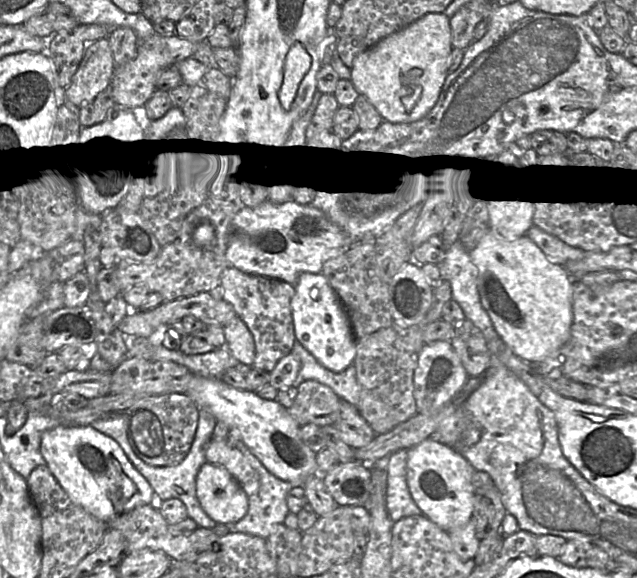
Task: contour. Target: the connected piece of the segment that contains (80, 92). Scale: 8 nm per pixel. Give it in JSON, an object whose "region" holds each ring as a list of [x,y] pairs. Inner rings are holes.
{"region":[[[108,37],[92,43],[66,88],[67,102],[77,107],[92,101],[100,92],[111,85],[116,68]]]}

